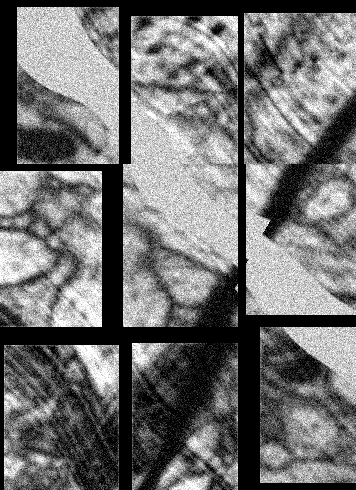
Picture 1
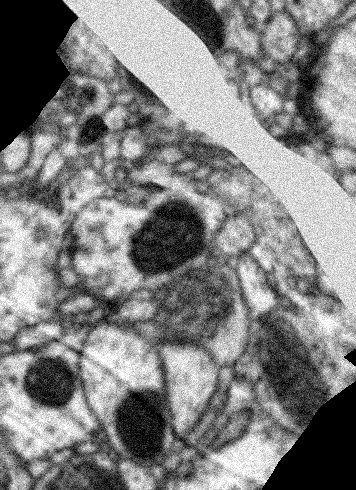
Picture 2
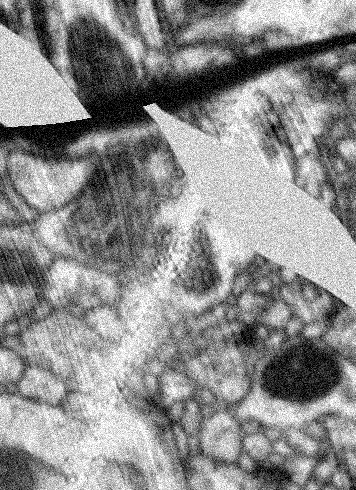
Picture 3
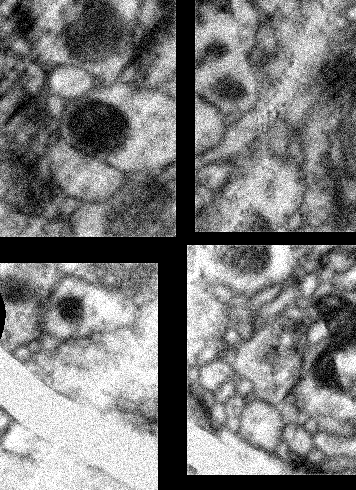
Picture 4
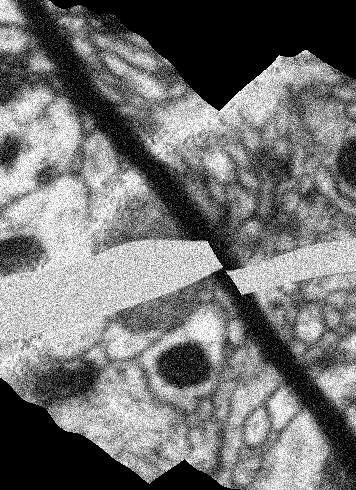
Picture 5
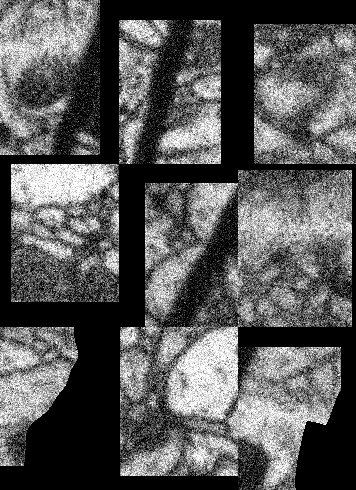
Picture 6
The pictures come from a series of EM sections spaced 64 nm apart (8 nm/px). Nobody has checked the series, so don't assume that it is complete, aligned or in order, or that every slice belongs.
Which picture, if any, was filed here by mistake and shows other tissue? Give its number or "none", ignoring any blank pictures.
1

